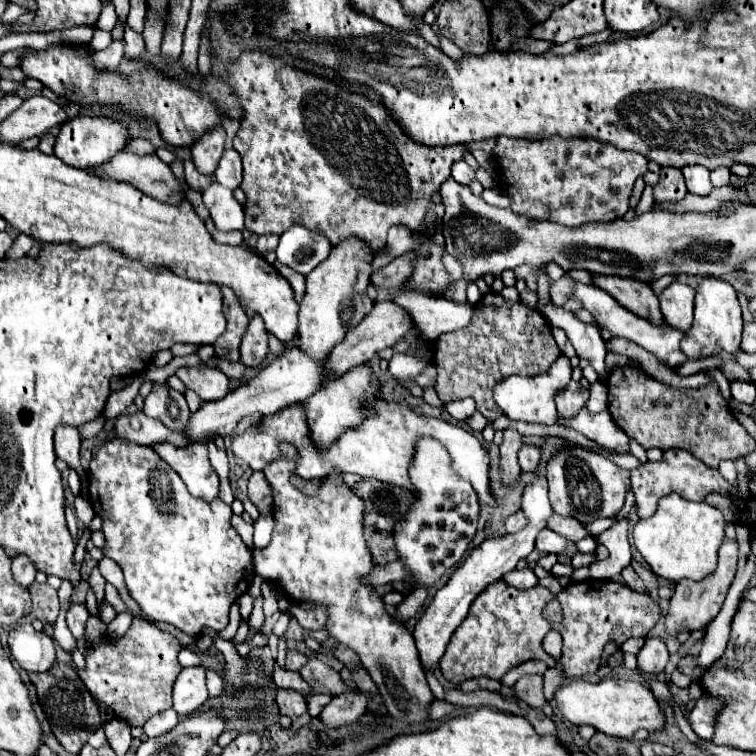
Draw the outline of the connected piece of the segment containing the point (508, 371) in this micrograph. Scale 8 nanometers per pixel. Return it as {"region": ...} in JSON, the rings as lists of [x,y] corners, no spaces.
{"region":[[[488,293],[478,301],[474,319],[468,327],[454,333],[444,333],[436,339],[436,393],[442,403],[462,399],[462,395],[472,397],[476,401],[476,409],[488,421],[494,421],[504,413],[492,399],[492,387],[508,375],[532,377],[545,373],[548,365],[552,365],[558,357],[560,349],[550,333],[550,325],[538,309],[504,301],[498,293]]]}

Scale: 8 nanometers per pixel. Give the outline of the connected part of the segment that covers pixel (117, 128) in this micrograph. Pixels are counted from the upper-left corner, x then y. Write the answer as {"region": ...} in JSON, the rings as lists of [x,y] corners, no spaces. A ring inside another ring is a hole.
{"region":[[[74,117],[70,121],[66,121],[60,127],[60,133],[56,137],[56,147],[54,147],[54,155],[58,155],[64,163],[78,167],[78,169],[94,169],[98,165],[108,163],[108,159],[112,159],[118,151],[122,151],[128,143],[128,131],[124,125],[120,125],[118,121],[110,119],[110,117]]]}

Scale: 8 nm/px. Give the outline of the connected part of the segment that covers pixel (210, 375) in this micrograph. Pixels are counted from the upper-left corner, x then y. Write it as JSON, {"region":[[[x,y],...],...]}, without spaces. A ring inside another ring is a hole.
{"region":[[[198,365],[198,367],[182,367],[175,373],[178,378],[188,385],[188,389],[196,391],[202,401],[218,401],[222,399],[230,389],[228,389],[228,377],[208,365]],[[184,371],[184,375],[182,375]],[[188,377],[188,379],[184,379]]]}

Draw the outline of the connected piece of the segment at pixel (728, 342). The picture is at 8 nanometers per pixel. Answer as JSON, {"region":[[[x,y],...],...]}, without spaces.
{"region":[[[706,277],[700,281],[696,289],[696,307],[694,307],[694,323],[692,329],[686,333],[682,351],[688,355],[688,359],[706,359],[716,355],[716,351],[724,353],[736,353],[740,349],[740,337],[742,337],[742,311],[738,303],[738,295],[734,287],[726,281]]]}

